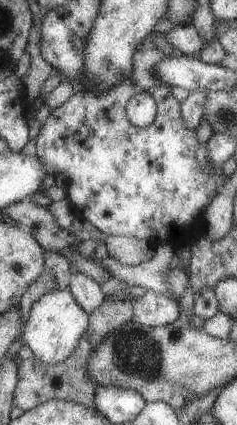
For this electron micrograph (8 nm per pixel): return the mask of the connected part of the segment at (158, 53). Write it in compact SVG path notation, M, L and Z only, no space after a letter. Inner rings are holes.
M154 33L136 54L136 66L131 83L142 86L145 91L163 86L164 82L156 76L156 68L170 56L183 56L183 53L170 42L166 34Z

